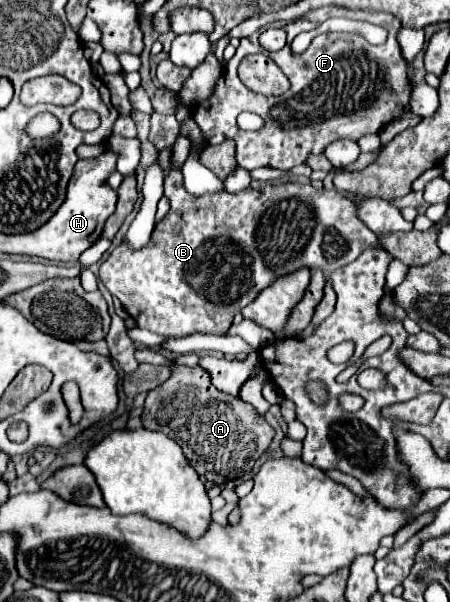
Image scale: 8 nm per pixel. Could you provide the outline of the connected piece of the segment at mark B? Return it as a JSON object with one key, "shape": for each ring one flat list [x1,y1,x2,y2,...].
{"shape":[[170,159,170,173,164,181,164,195,168,197,170,201,170,209,168,213,154,225,154,231,150,235,150,241,138,249,138,251,132,251,132,249,126,249,126,241,122,241,112,253,110,257,100,265,100,279,102,283,106,285,106,289,110,291,112,297,120,299,120,303,124,305,124,309,128,311,128,315,136,321,136,325,140,329,148,329,152,333,158,333,158,335,164,335,164,337,184,337,184,335,192,335,196,331,202,331,202,333,208,333,208,335,220,335,224,333,230,325,232,325,232,319,238,311,242,311,248,303,254,301,254,297,266,287,270,285,274,279,286,275,286,273,292,273,296,269,302,269,302,267,310,267,310,269,322,269,324,273,330,273,330,271,336,271,344,265,348,265,350,261,354,261,364,249,384,249,382,241,356,217,356,205,354,201,350,201,346,195,338,193,338,191,328,191,328,189,314,189,312,185,308,183,300,183,300,181,288,181,288,183,270,183,262,189,244,189,242,193,226,193,226,191,220,191,220,193,208,193,208,195,202,195,202,197,194,197,190,195,186,189,184,189,184,183,182,183,182,171,174,167,174,161]]}

